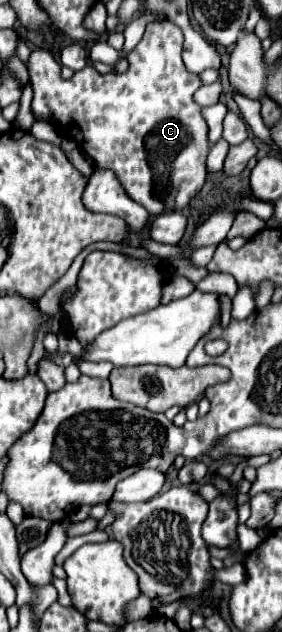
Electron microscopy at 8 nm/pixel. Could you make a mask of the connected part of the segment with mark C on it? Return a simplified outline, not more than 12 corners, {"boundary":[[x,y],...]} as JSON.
{"boundary":[[146,26],[124,74],[28,66],[62,124],[150,216],[206,180],[208,124],[180,28]]}

